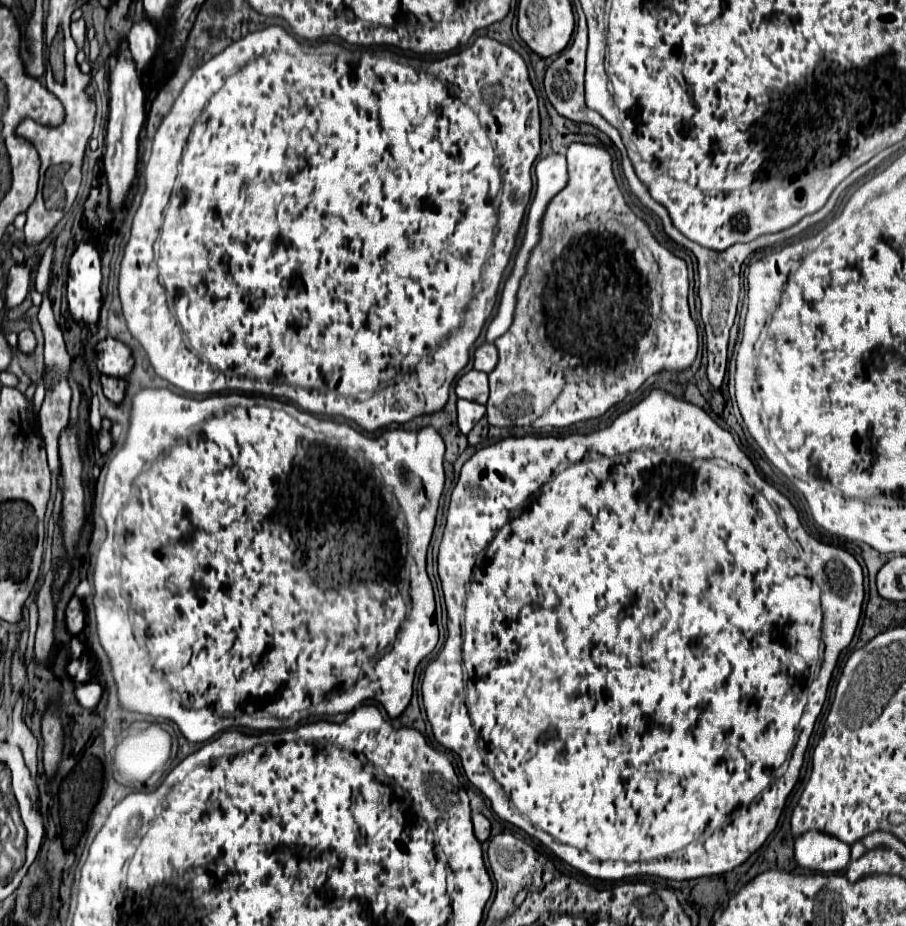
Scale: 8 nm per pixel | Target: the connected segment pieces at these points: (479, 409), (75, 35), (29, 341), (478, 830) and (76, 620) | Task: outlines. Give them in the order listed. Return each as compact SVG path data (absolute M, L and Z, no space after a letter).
M458 399L458 427L464 435L472 431L472 427L486 415L486 407L478 405L474 401Z
M84 19L72 21L72 39L78 43L78 47L84 45L84 39L86 39L86 23L84 23Z
M30 329L22 331L18 335L18 351L22 351L22 353L34 353L34 349L36 349L36 337L34 337L34 333Z
M474 815L472 823L474 823L474 833L476 833L478 841L484 843L486 839L490 839L490 821L484 815Z
M72 597L70 603L68 603L68 609L66 609L66 625L68 625L68 631L72 635L78 635L84 627L84 619L86 619L86 611L84 611L84 603L80 597Z

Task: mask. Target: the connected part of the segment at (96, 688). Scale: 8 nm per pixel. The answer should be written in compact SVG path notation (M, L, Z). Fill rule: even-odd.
M90 681L90 683L84 683L76 689L76 699L82 707L96 709L102 699L102 693L104 693L104 687L98 681Z

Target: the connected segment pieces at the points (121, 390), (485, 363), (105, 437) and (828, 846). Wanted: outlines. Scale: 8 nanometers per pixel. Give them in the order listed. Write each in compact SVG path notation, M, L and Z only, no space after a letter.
M102 375L102 389L104 389L104 395L120 405L124 401L124 395L126 395L126 379L118 379L118 377L108 377L108 375Z
M484 343L474 353L474 369L482 373L492 373L498 363L498 351L494 343Z
M106 418L102 420L102 431L98 433L98 445L100 445L102 453L112 451L112 447L114 447L114 441L112 441L112 435L110 435L111 426L112 423L110 420Z
M814 829L802 833L796 839L794 857L800 867L822 873L836 873L844 871L850 863L850 845L836 839L834 835L826 835Z

